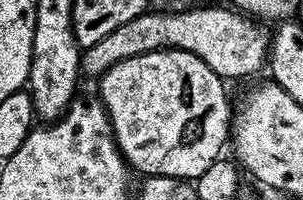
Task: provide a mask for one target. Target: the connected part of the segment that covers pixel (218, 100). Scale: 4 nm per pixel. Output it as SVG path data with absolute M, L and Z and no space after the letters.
M161 48L159 51L151 51L146 54L139 54L137 57L127 58L126 61L120 61L112 66L106 74L102 75L98 81L100 92L99 98L107 109L109 123L112 126L112 133L116 139L116 144L119 145L120 153L125 159L125 162L136 172L142 172L143 176L170 176L175 179L187 179L194 181L202 175L206 169L210 169L210 165L223 154L223 147L227 146L231 134L231 116L232 116L232 101L229 101L226 93L227 84L220 75L214 73L212 69L200 57L194 53L187 53L185 50L176 48Z

